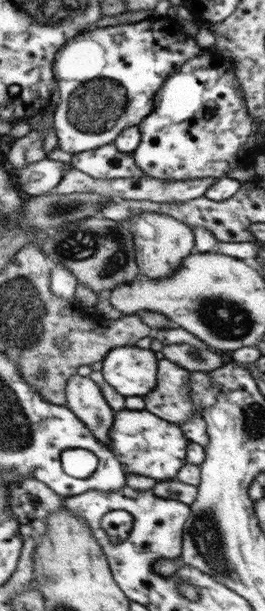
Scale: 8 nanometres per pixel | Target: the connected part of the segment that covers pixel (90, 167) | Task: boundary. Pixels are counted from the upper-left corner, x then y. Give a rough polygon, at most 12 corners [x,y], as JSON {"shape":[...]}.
{"shape":[[113,143],[73,155],[70,165],[94,179],[144,175],[133,153]]}

